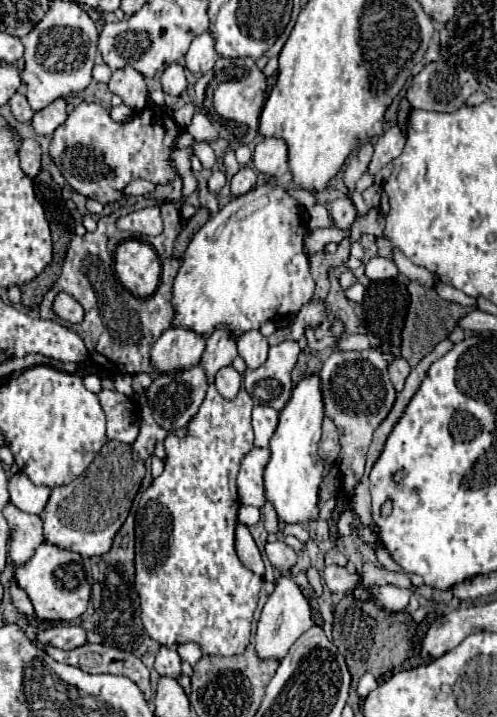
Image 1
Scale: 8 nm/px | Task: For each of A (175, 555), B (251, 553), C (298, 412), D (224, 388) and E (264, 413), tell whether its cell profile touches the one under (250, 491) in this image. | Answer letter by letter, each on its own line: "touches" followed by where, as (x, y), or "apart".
A: touches (237, 474)
B: apart
C: touches (263, 475)
D: apart
E: touches (262, 447)

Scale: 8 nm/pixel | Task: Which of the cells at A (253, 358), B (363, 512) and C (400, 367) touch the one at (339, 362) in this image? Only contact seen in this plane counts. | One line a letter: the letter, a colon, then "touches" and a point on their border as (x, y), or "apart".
A: apart
B: touches (355, 486)
C: touches (389, 376)

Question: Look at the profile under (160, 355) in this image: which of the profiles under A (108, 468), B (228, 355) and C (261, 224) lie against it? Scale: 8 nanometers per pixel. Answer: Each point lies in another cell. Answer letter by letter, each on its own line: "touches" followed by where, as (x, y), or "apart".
A: apart
B: touches (203, 350)
C: touches (190, 329)

